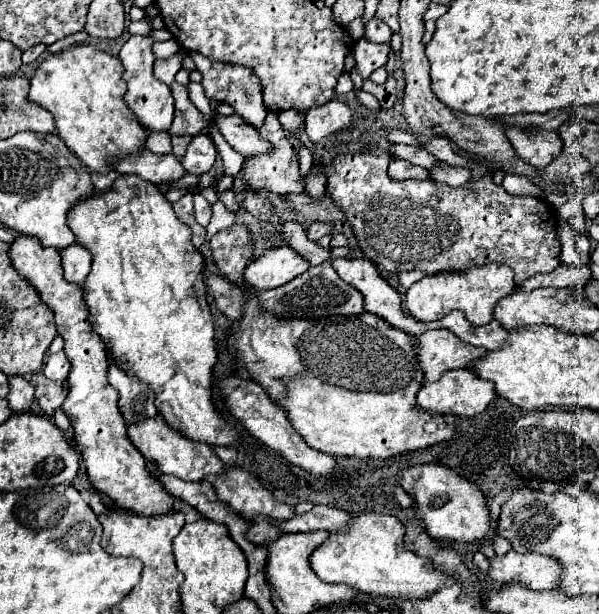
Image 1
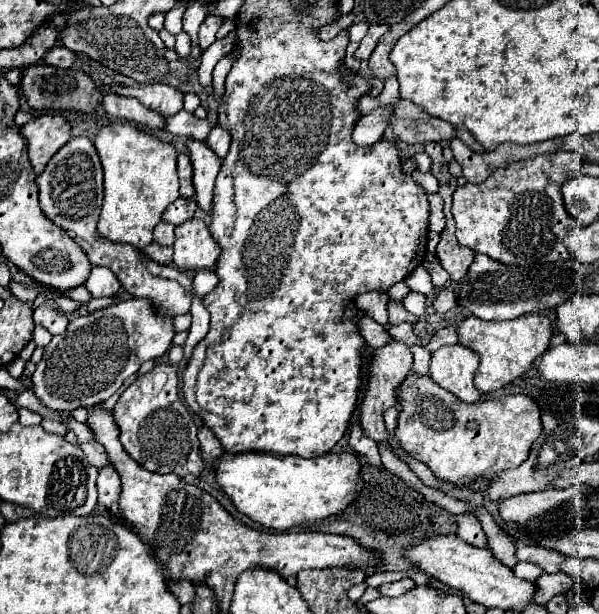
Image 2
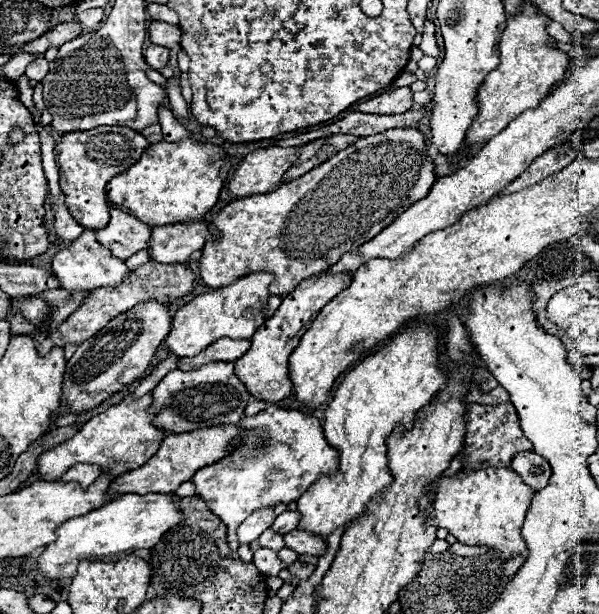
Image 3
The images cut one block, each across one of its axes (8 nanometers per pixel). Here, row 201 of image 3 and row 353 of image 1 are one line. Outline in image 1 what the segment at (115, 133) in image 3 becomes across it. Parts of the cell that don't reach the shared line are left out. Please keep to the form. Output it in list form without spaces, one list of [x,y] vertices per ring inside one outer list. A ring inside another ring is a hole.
[[[18,236],[8,248],[14,270],[28,280],[40,294],[40,300],[52,308],[56,318],[56,330],[64,338],[64,352],[70,360],[68,396],[62,404],[62,412],[70,418],[74,428],[76,446],[84,458],[88,478],[94,490],[106,494],[116,508],[128,510],[138,516],[162,516],[176,510],[178,498],[164,490],[164,484],[150,474],[144,456],[134,448],[126,434],[126,422],[118,410],[118,392],[108,382],[108,354],[102,338],[92,332],[88,322],[88,308],[82,298],[82,288],[70,284],[62,276],[60,252],[46,250],[38,238]]]

